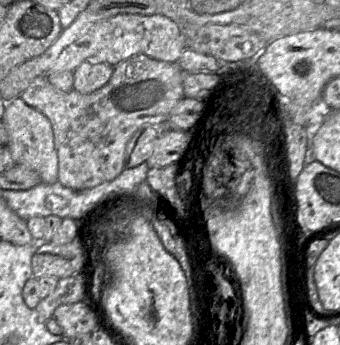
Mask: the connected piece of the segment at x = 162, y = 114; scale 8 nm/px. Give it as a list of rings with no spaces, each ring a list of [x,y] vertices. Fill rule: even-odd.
[[[137,54],[113,67],[109,81],[89,94],[74,89],[70,92],[60,91],[49,82],[47,75],[41,75],[32,80],[20,96],[27,105],[43,113],[51,123],[58,156],[58,181],[65,187],[83,190],[115,179],[125,169],[125,149],[132,135],[141,126],[163,127],[173,108],[185,97],[182,70],[176,62],[163,62]]]

